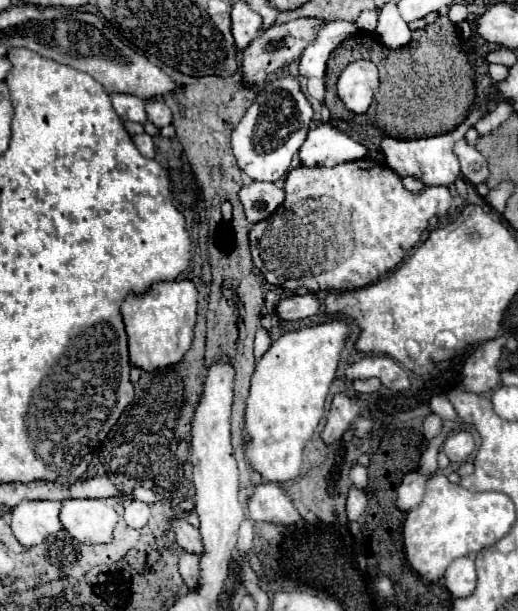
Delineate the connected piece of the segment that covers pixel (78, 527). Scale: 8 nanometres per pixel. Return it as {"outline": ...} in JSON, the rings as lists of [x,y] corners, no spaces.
{"outline":[[[65,499],[61,507],[61,525],[81,543],[111,543],[117,511],[113,501],[107,499]]]}

